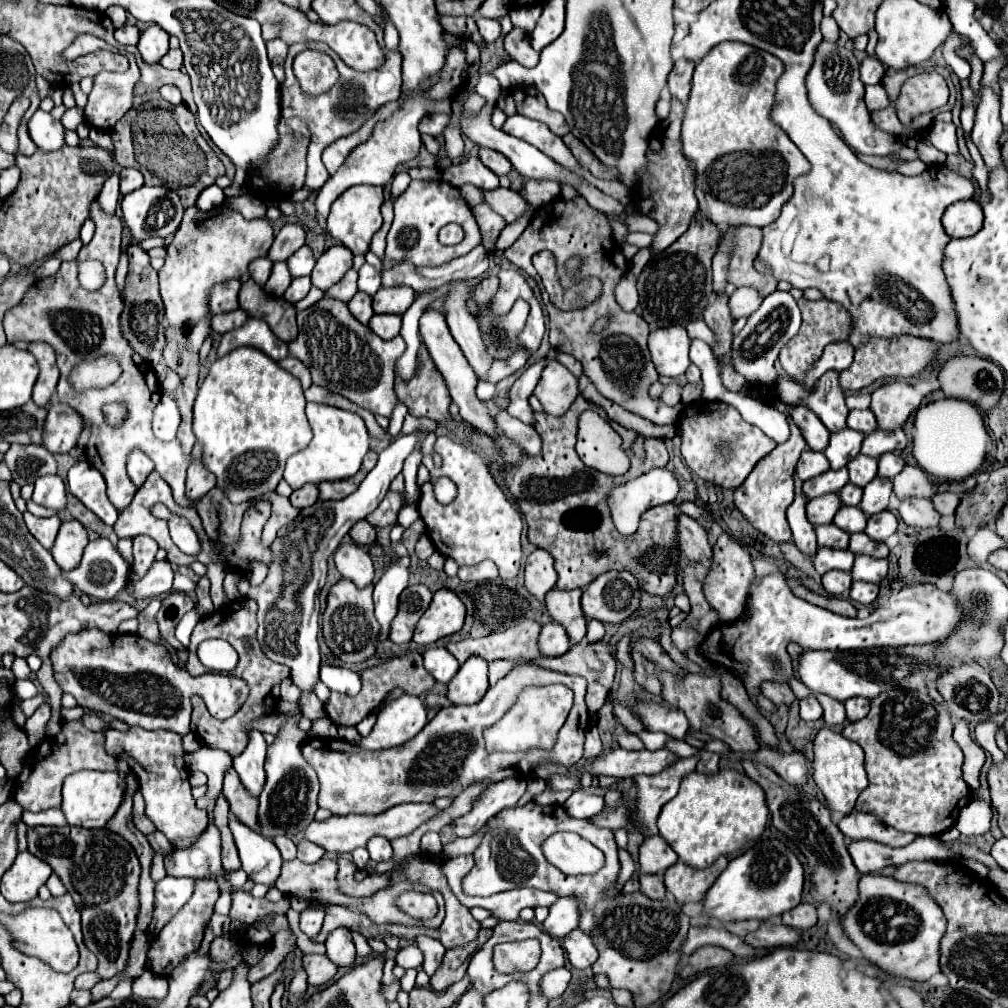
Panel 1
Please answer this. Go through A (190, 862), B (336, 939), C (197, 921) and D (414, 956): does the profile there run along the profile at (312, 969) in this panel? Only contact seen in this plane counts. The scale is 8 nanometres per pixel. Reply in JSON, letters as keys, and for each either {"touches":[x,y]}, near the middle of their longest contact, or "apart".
{"A":"apart","B":{"touches":[331,960]},"C":"apart","D":"apart"}

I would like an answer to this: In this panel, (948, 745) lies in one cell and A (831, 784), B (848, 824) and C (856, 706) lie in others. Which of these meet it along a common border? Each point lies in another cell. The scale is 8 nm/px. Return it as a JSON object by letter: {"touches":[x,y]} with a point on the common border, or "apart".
{"A":{"touches":[863,764]},"B":{"touches":[885,823]},"C":{"touches":[865,715]}}

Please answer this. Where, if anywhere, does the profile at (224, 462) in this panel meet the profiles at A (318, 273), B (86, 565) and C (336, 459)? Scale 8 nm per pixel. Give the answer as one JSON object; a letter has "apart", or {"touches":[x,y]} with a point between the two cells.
{"A":"apart","B":"apart","C":{"touches":[306,446]}}

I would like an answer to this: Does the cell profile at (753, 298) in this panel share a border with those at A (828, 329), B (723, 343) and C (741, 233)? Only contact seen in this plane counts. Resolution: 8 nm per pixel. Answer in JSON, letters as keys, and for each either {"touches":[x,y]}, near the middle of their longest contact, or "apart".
{"A":"apart","B":{"touches":[728,306]},"C":{"touches":[749,286]}}

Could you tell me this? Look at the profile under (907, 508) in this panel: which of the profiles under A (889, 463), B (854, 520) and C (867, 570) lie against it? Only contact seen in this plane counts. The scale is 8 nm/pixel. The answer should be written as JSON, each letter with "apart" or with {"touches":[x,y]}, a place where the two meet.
{"A":"apart","B":"apart","C":"apart"}

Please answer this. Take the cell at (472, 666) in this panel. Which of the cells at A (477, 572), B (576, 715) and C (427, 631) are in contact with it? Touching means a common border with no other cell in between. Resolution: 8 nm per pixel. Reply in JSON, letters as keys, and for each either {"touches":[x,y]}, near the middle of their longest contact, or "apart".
{"A":"apart","B":{"touches":[476,702]},"C":"apart"}

